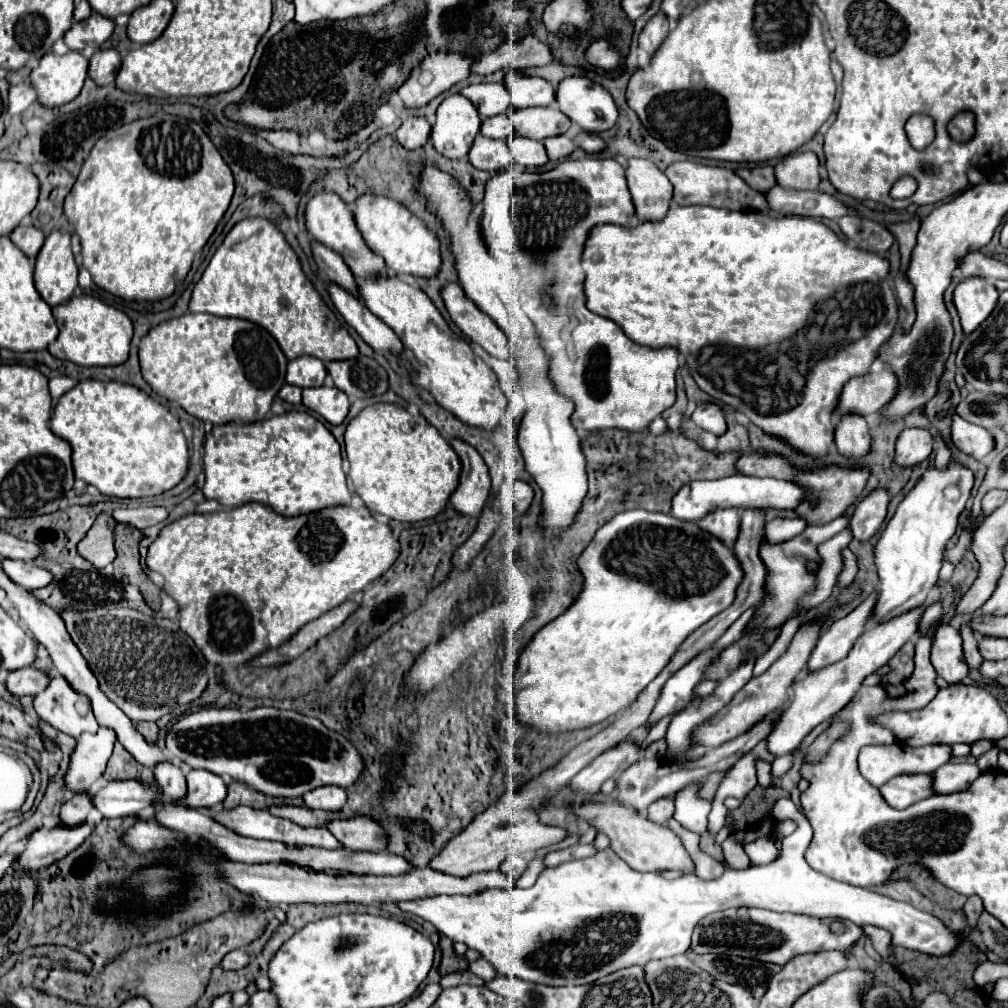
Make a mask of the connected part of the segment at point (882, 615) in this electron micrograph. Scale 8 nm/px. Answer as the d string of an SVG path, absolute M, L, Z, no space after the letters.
M950 460L944 470L932 466L928 468L916 486L898 504L892 520L886 524L878 544L876 544L876 566L878 566L878 604L876 618L888 620L926 602L930 590L938 580L942 566L942 554L956 532L958 516L962 514L970 492L974 476L972 470L956 460Z

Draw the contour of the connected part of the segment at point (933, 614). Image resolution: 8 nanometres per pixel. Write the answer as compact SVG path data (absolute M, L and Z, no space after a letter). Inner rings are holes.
M934 602L922 616L922 622L920 622L920 634L924 634L928 630L930 624L934 624L938 618L942 616L942 602Z

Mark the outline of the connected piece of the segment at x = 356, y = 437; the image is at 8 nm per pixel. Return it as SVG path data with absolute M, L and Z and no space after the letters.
M372 404L364 408L356 418L350 420L344 434L346 454L350 460L350 480L354 492L364 500L366 508L378 514L386 514L388 518L400 522L418 522L436 516L448 502L448 496L458 486L460 476L460 460L448 440L426 422L424 416L412 416L406 408L398 404Z

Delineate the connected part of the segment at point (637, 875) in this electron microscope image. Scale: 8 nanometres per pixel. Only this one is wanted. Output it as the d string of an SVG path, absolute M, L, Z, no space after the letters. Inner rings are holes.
M788 798L778 800L774 804L772 814L776 820L796 822L794 834L782 840L784 848L782 848L780 858L768 866L750 866L746 870L726 870L720 878L708 880L708 882L696 878L694 874L684 874L680 878L666 880L660 874L638 872L638 870L632 870L614 852L610 852L610 848L606 848L602 852L596 852L590 858L564 862L556 868L544 870L538 876L536 884L526 890L520 890L516 886L512 890L496 888L496 890L484 890L480 894L470 894L470 896L434 896L428 900L400 902L396 906L404 912L410 912L414 916L420 916L432 922L438 928L438 932L446 934L452 942L464 942L468 944L468 948L478 950L482 958L486 958L496 968L498 974L520 978L520 980L534 982L534 984L548 984L548 986L592 984L594 980L608 976L616 970L622 970L628 966L644 966L652 958L668 958L668 956L684 954L690 948L690 936L700 918L712 912L720 912L726 908L742 908L742 906L768 908L774 912L792 912L792 914L806 914L806 916L818 916L818 918L826 918L826 916L846 918L858 926L872 924L872 926L888 930L892 934L894 946L904 946L904 948L918 950L918 952L932 954L932 956L944 956L956 948L956 934L950 932L936 916L922 912L906 902L896 902L886 896L874 894L866 888L856 888L844 882L836 882L820 872L814 872L804 860L804 852L812 840L812 826L792 800ZM604 916L616 916L616 926L614 926L614 944L610 946L610 956L602 966L596 966L590 972L584 968L584 976L558 976L558 974L552 974L550 966L542 964L542 960L534 960L544 952L552 952L554 946L558 944L570 946L580 932L584 932L590 924L594 924L596 920Z

